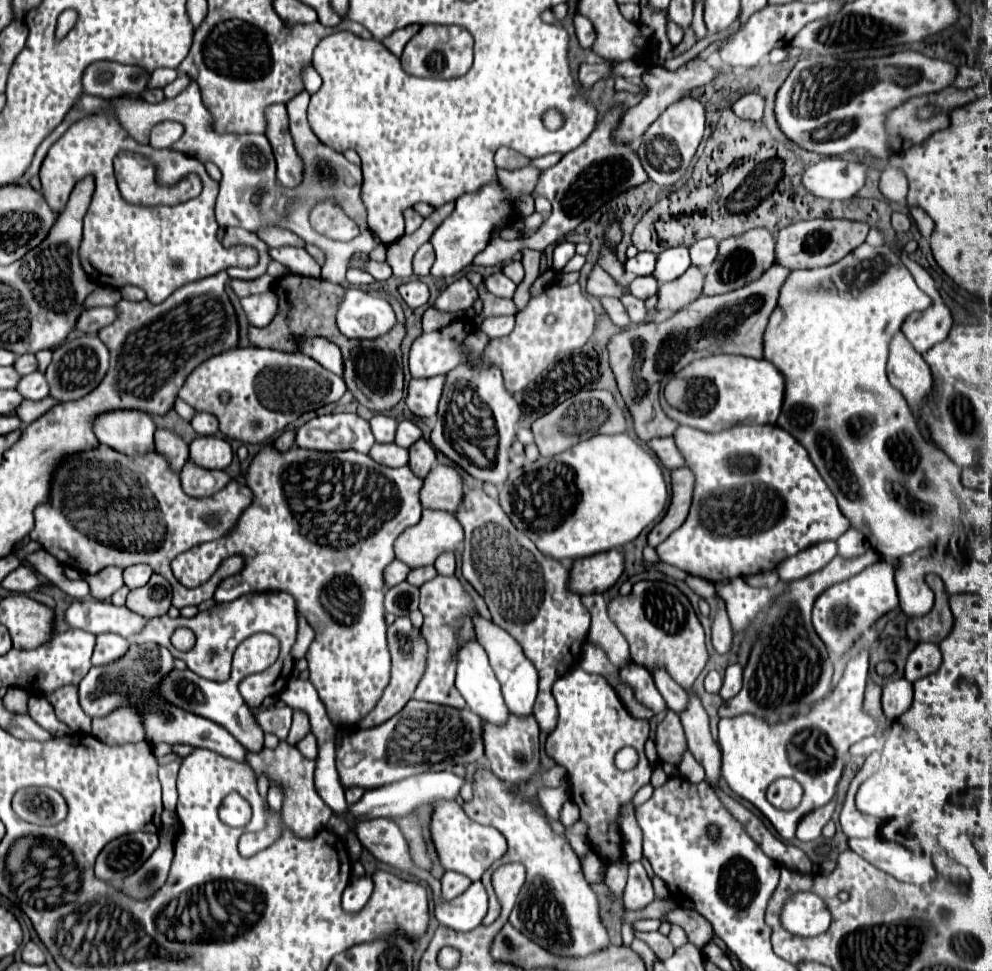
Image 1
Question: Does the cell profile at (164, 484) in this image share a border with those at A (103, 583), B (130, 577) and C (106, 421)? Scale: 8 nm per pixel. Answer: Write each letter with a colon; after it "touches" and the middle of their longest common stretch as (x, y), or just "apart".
A: touches (104, 568)
B: touches (140, 563)
C: touches (123, 453)

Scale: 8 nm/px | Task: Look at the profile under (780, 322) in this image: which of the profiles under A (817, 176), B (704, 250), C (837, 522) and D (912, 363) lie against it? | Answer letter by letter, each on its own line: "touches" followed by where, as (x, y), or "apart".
A: apart
B: apart
C: touches (817, 470)
D: touches (889, 379)

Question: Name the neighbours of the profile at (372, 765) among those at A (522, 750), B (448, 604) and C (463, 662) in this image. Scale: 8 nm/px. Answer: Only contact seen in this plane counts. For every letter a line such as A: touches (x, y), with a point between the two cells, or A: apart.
A: touches (482, 740)
B: touches (438, 703)
C: touches (474, 713)

